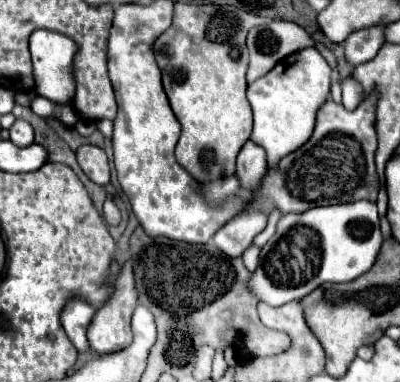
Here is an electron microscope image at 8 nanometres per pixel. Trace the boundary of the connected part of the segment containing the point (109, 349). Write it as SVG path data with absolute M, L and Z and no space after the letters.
M127 263L121 273L115 279L115 293L109 297L107 305L103 305L101 309L97 309L89 329L87 329L87 337L89 337L89 345L97 355L103 353L117 353L119 349L125 349L127 345L131 345L133 341L133 333L131 333L131 313L137 307L137 293L135 293L135 275L133 275L133 265Z

